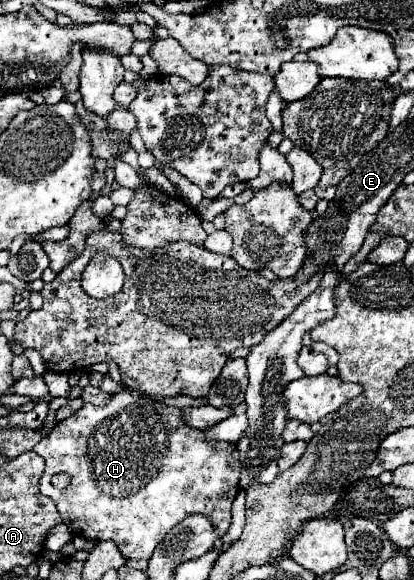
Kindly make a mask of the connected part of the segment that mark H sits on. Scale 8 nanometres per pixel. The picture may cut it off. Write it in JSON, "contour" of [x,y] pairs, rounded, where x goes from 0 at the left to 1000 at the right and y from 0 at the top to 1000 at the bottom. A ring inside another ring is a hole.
{"contour":[[[295,674],[246,702],[203,695],[164,722],[140,726],[82,778],[111,798],[97,822],[97,847],[135,867],[159,905],[198,926],[232,933],[275,929],[304,964],[362,964],[396,922],[459,884],[498,884],[517,895],[527,922],[541,922],[556,909],[556,871],[575,853],[585,805],[575,774],[565,764],[546,760],[502,764],[488,743],[440,733],[440,716],[425,702],[319,684],[309,674]],[[135,816],[169,819],[169,836],[159,843],[126,840],[121,826]]]}

